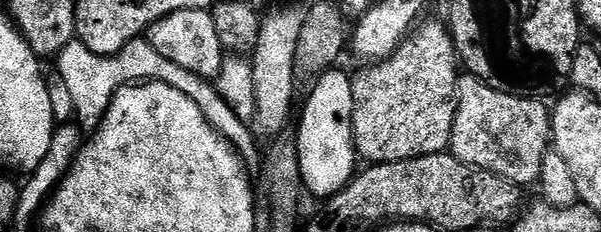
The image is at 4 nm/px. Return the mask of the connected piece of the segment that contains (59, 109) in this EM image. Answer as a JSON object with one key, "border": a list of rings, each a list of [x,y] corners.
{"border":[[[75,39],[70,42],[68,47],[64,47],[62,53],[58,54],[56,64],[58,64],[59,74],[49,74],[46,77],[46,86],[52,104],[53,117],[57,124],[71,122],[72,115],[75,113],[78,116],[77,124],[83,130],[93,131],[101,125],[116,91],[120,91],[126,85],[159,81],[165,85],[176,87],[176,91],[188,95],[188,99],[192,99],[192,103],[196,103],[196,107],[200,107],[200,111],[204,111],[210,126],[237,150],[249,175],[256,177],[261,174],[262,153],[258,151],[256,145],[258,141],[251,126],[239,119],[239,116],[232,111],[232,107],[218,94],[217,88],[209,80],[192,75],[188,71],[184,71],[182,67],[176,67],[176,63],[172,63],[172,59],[164,59],[164,55],[160,55],[160,51],[156,51],[156,47],[152,47],[152,43],[148,43],[145,39],[139,39],[126,45],[114,57],[96,55],[88,46]]]}

